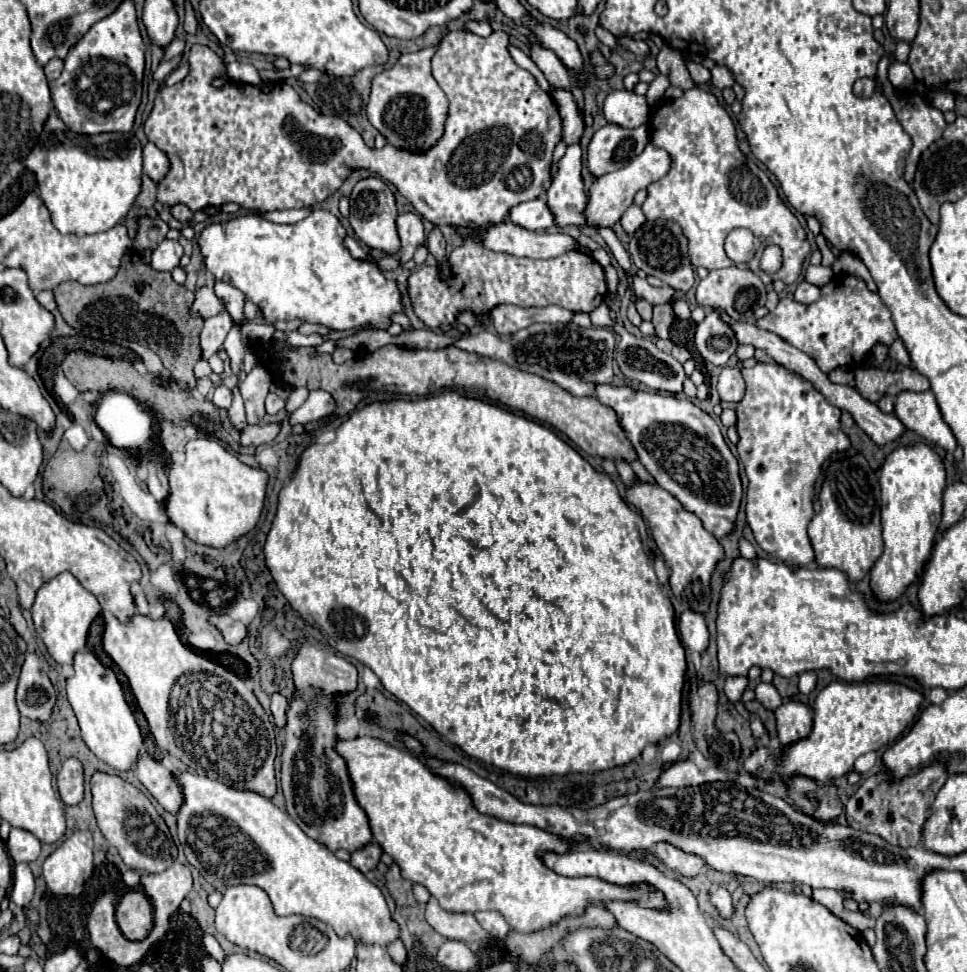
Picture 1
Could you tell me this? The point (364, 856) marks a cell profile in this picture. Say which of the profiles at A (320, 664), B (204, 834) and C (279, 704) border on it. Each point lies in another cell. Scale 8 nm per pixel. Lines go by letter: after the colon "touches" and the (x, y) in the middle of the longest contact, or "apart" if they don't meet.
A: touches (362, 845)
B: touches (358, 869)
C: apart

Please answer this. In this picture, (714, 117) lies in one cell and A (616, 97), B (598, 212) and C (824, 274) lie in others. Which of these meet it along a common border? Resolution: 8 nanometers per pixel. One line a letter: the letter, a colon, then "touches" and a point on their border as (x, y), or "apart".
A: touches (648, 114)
B: touches (670, 164)
C: touches (803, 269)

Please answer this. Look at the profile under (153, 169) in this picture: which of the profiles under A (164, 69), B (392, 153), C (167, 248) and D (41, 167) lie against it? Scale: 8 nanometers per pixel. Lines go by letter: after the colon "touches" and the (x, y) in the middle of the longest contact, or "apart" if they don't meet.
A: apart
B: touches (167, 158)
C: apart
D: touches (142, 160)

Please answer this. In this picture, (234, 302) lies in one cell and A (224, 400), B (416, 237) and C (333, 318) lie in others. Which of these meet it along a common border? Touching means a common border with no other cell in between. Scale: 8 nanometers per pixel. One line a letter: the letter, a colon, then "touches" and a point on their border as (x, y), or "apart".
A: apart
B: apart
C: touches (234, 286)

